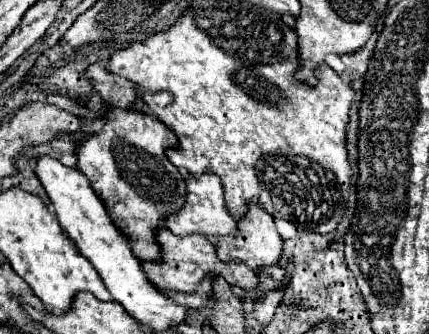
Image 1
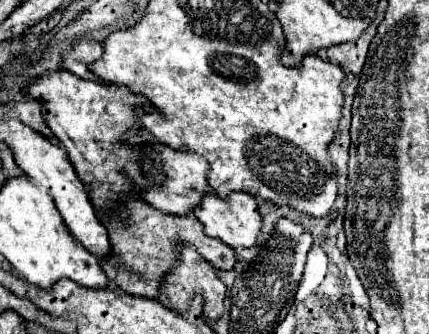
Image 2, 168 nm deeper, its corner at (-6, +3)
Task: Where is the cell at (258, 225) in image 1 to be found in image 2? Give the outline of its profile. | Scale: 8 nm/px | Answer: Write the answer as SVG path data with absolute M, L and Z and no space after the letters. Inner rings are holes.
M241 191L229 193L227 199L221 199L215 193L211 193L211 195L207 195L207 199L203 199L203 203L199 203L199 207L195 207L193 215L205 225L205 233L209 237L219 239L233 249L253 247L257 243L257 233L259 233L261 223L263 223L261 215L259 215L257 201L249 193L241 193Z

